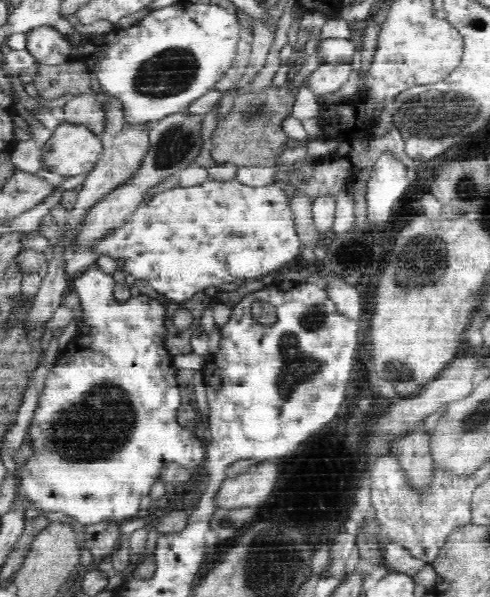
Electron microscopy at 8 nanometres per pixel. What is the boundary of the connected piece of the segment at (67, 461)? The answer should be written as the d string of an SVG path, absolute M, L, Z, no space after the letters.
M97 262L75 276L74 291L80 297L80 323L84 323L84 327L88 327L88 331L77 332L71 342L59 351L53 367L45 378L42 395L39 395L37 403L38 409L34 411L34 421L31 421L32 427L30 427L30 437L32 437L32 445L34 445L36 453L26 463L26 467L22 469L22 483L20 483L22 497L20 499L30 499L30 501L38 503L42 513L60 512L68 514L82 526L89 526L105 520L116 522L132 520L140 511L141 499L150 494L152 486L159 479L164 464L173 461L179 463L190 473L194 473L204 463L206 446L200 442L197 436L190 433L186 426L180 425L178 422L181 391L177 384L176 367L172 364L172 356L169 355L165 347L164 318L166 317L166 310L164 298L152 299L150 295L135 293L130 296L130 299L124 299L124 303L120 303L120 299L116 299L116 295L112 293L114 291L114 277L110 273L105 273Z

